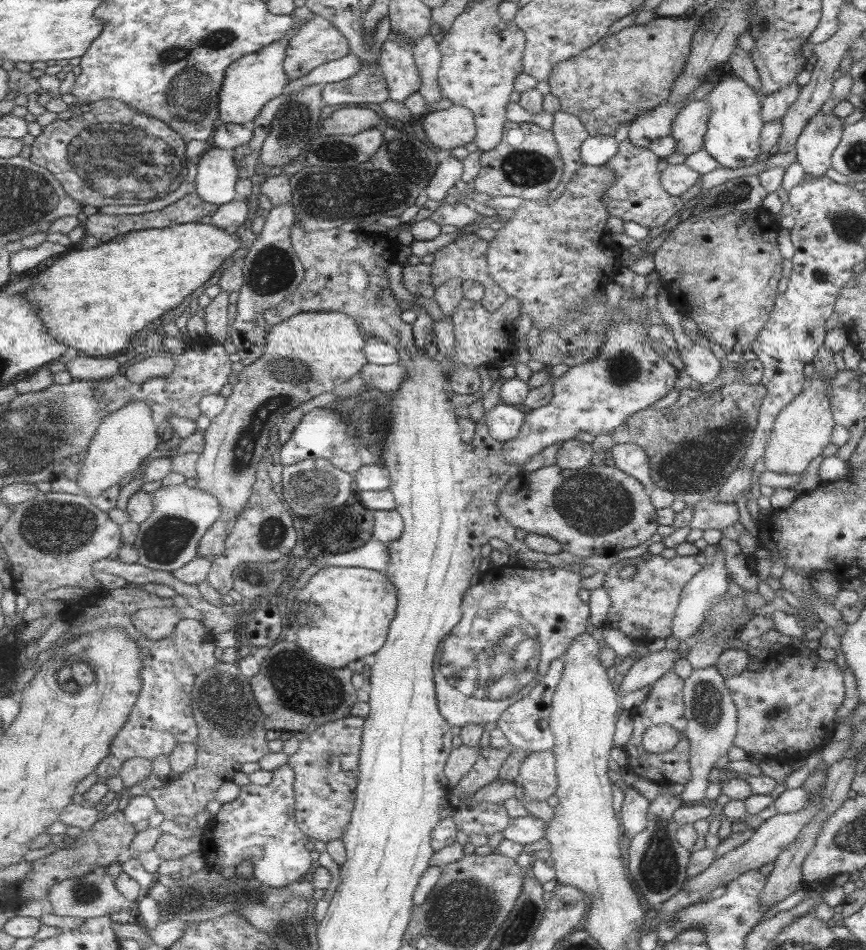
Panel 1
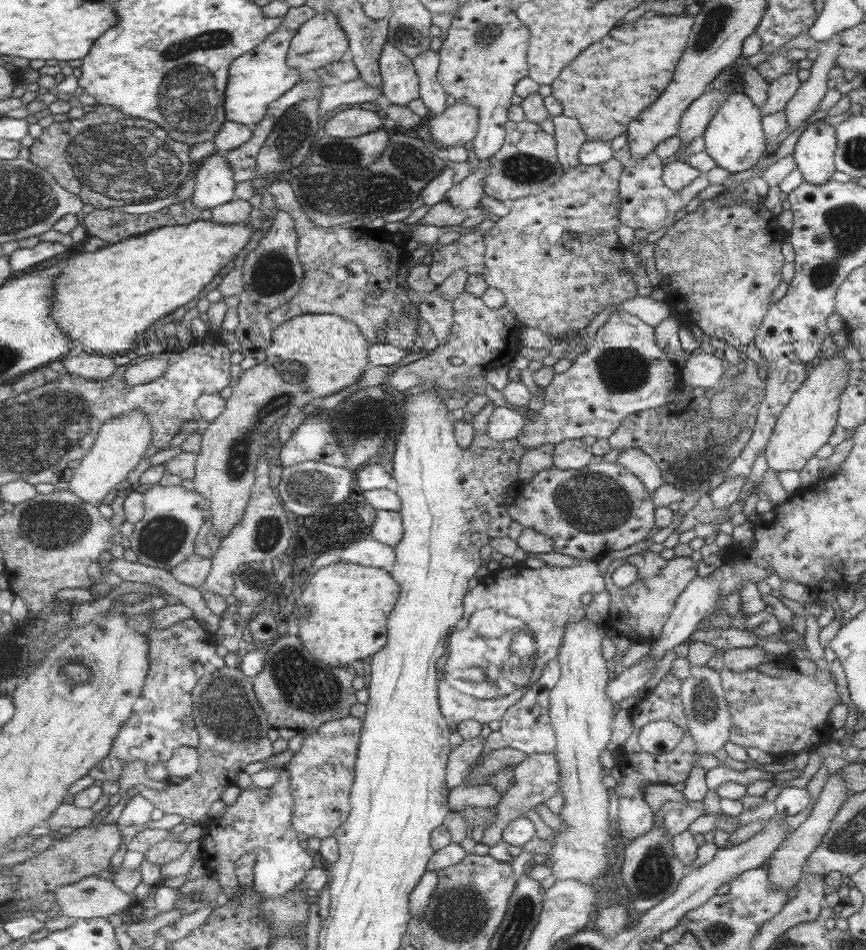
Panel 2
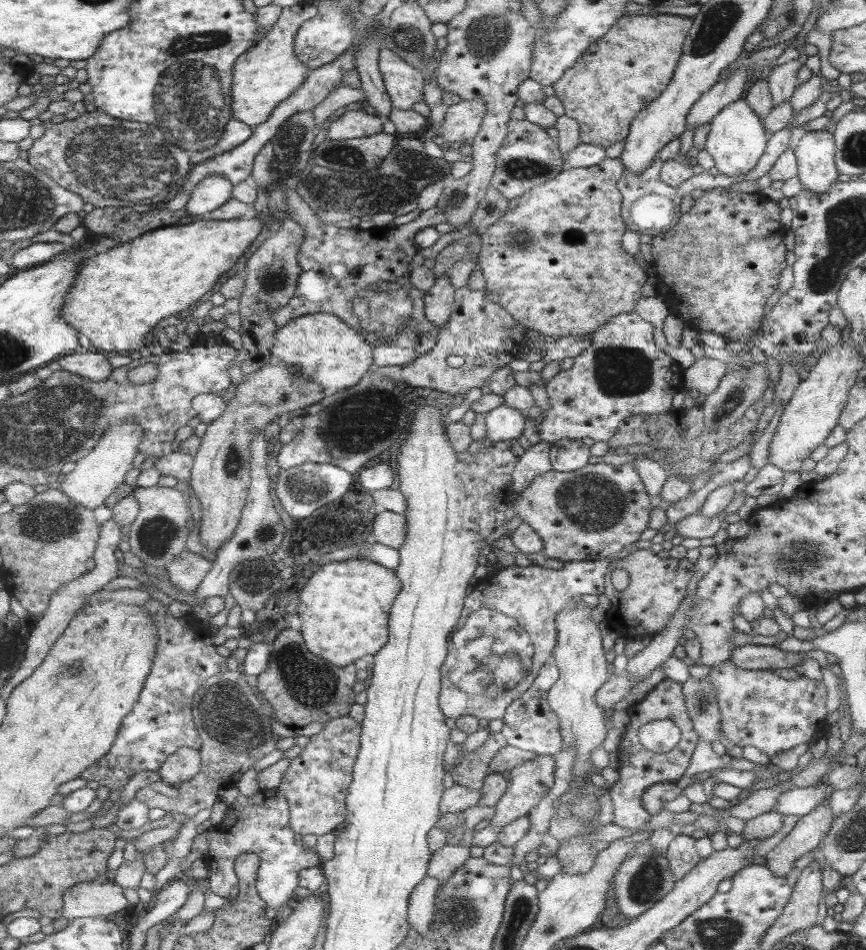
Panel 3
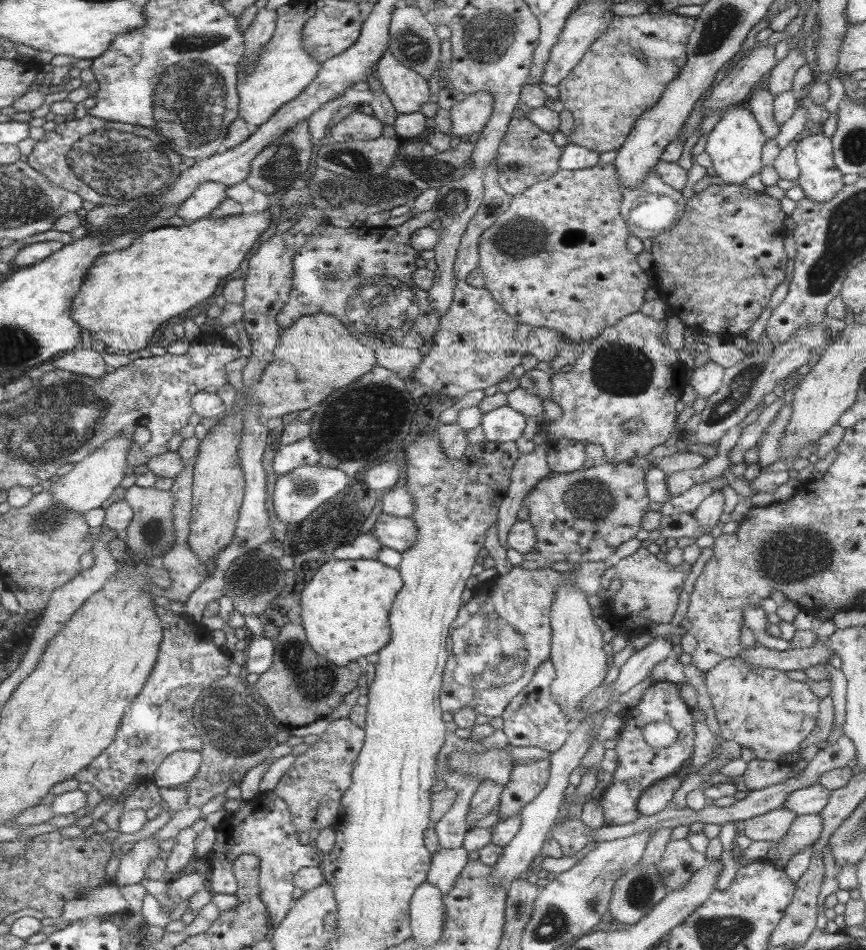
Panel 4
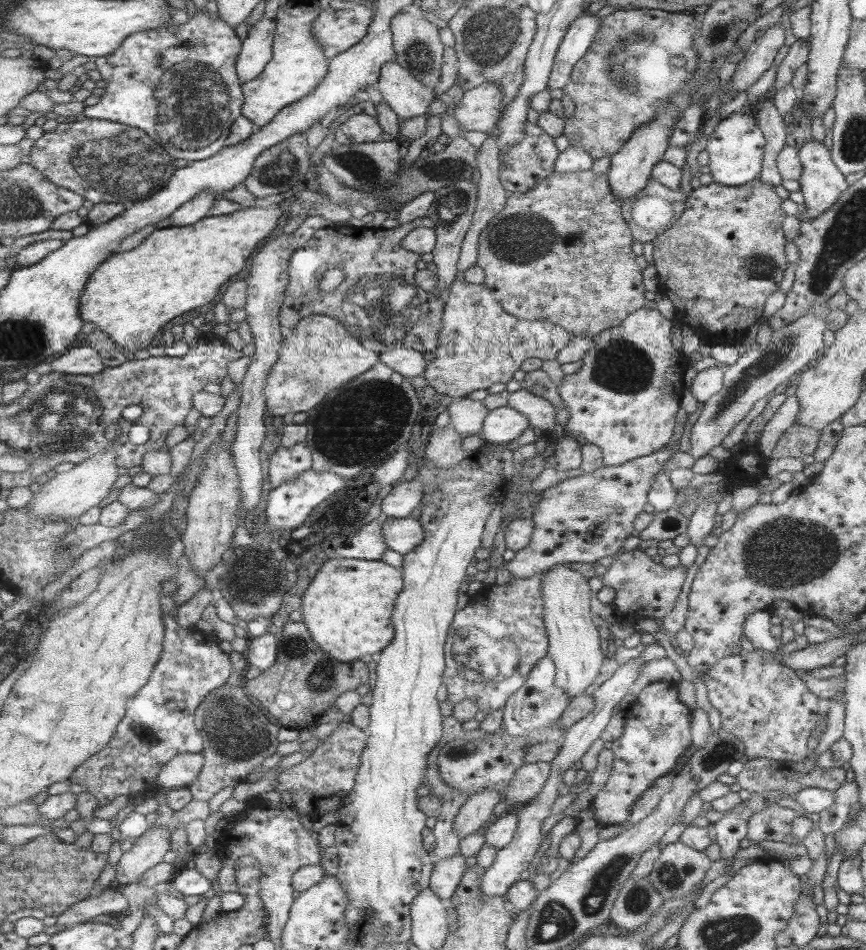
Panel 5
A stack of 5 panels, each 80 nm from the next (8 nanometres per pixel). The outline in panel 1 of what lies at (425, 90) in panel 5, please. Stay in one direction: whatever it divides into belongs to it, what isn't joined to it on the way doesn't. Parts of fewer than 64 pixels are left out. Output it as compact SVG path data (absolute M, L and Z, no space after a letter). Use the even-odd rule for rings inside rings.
M387 39L382 46L380 65L388 80L391 100L405 102L424 86L411 46Z

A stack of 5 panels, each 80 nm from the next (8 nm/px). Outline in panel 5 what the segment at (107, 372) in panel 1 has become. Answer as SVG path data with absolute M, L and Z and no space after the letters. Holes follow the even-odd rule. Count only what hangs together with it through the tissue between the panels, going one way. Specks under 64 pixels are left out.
M83 342L83 348L71 348L65 356L60 356L50 363L53 371L72 375L93 376L103 372L106 367L97 350Z

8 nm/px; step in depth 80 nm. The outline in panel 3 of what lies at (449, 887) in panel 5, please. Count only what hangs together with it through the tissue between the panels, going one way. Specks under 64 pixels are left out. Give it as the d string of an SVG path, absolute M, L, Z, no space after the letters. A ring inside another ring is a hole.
M448 844L434 852L428 874L438 878L443 884L452 875L452 872L463 866L469 858L471 858L469 847Z

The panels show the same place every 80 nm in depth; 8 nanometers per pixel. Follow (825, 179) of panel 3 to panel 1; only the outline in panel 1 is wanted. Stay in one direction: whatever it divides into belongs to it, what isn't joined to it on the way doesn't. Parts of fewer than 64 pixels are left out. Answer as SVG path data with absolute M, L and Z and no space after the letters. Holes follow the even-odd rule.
M816 112L805 123L796 140L796 162L809 176L825 175L831 166L831 153L837 147L843 132L841 118L831 113Z

